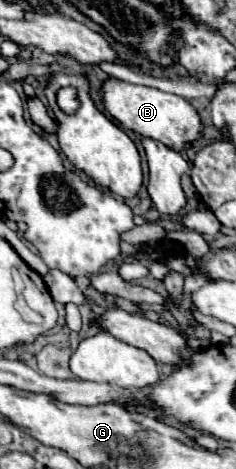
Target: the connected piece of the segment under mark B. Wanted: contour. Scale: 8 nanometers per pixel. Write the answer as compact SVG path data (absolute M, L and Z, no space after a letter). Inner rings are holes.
M107 80L103 84L103 100L105 108L111 112L115 120L119 120L125 128L141 134L143 138L157 140L165 144L167 148L173 150L187 150L193 140L199 140L203 136L203 122L197 114L197 110L181 96L161 92L157 88L149 86L137 86L137 84L127 84L121 80Z

